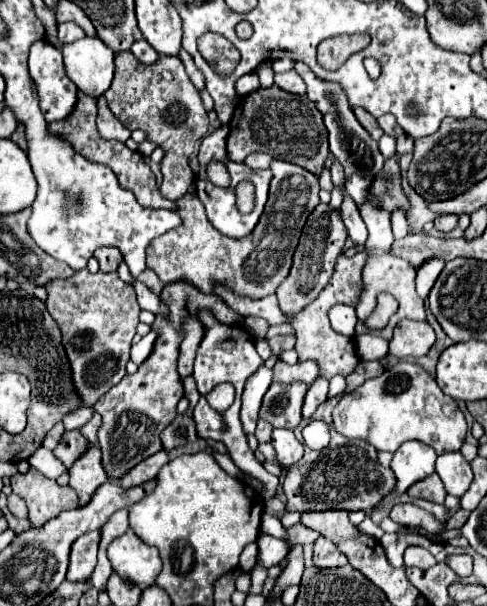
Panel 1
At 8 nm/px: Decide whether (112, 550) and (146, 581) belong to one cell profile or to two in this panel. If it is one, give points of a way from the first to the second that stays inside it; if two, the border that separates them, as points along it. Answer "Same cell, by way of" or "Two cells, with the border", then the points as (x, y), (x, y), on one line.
Same cell, by way of (134, 559)

